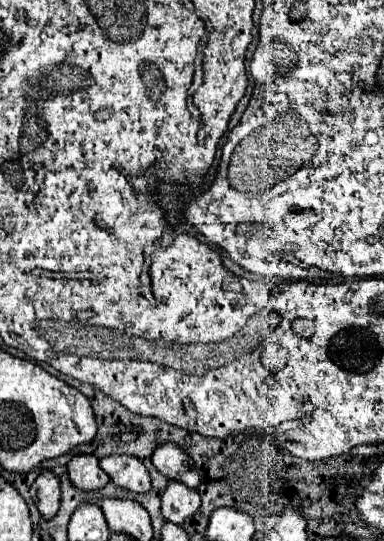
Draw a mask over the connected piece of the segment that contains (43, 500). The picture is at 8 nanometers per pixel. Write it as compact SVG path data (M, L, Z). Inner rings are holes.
M42 470L30 488L30 496L36 502L44 518L52 518L60 506L60 480L52 470Z

